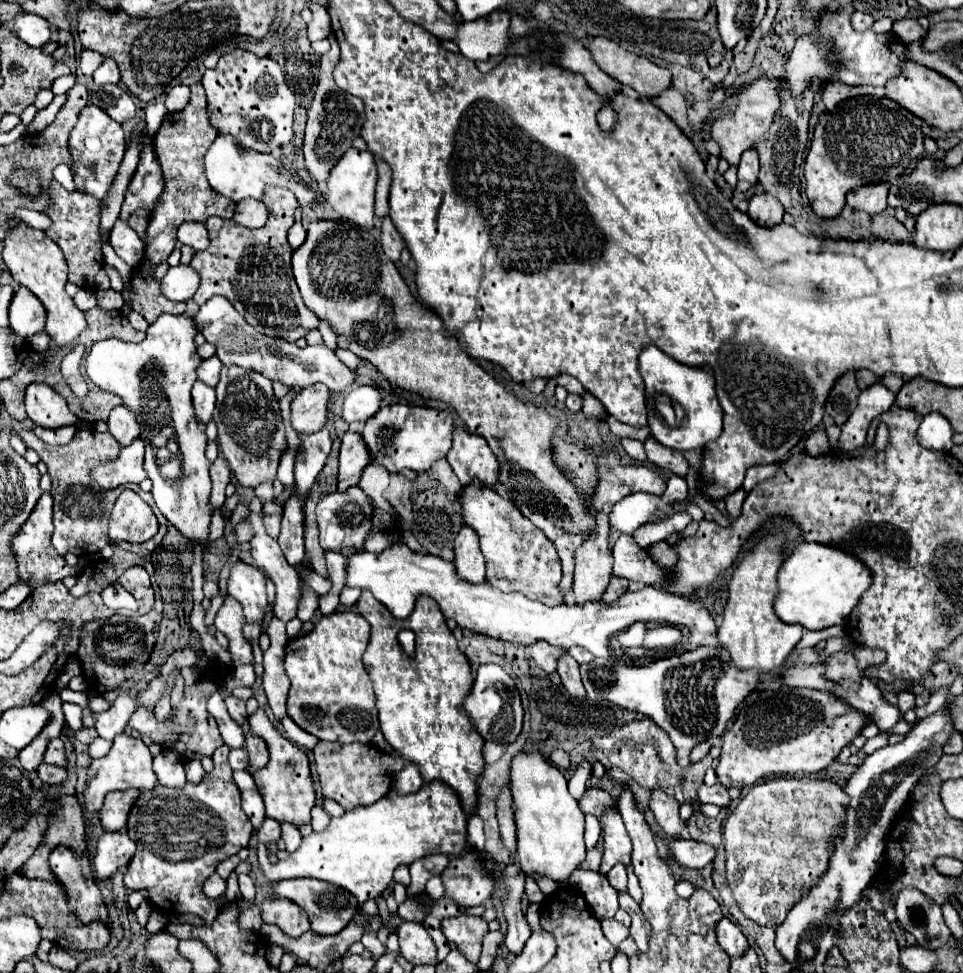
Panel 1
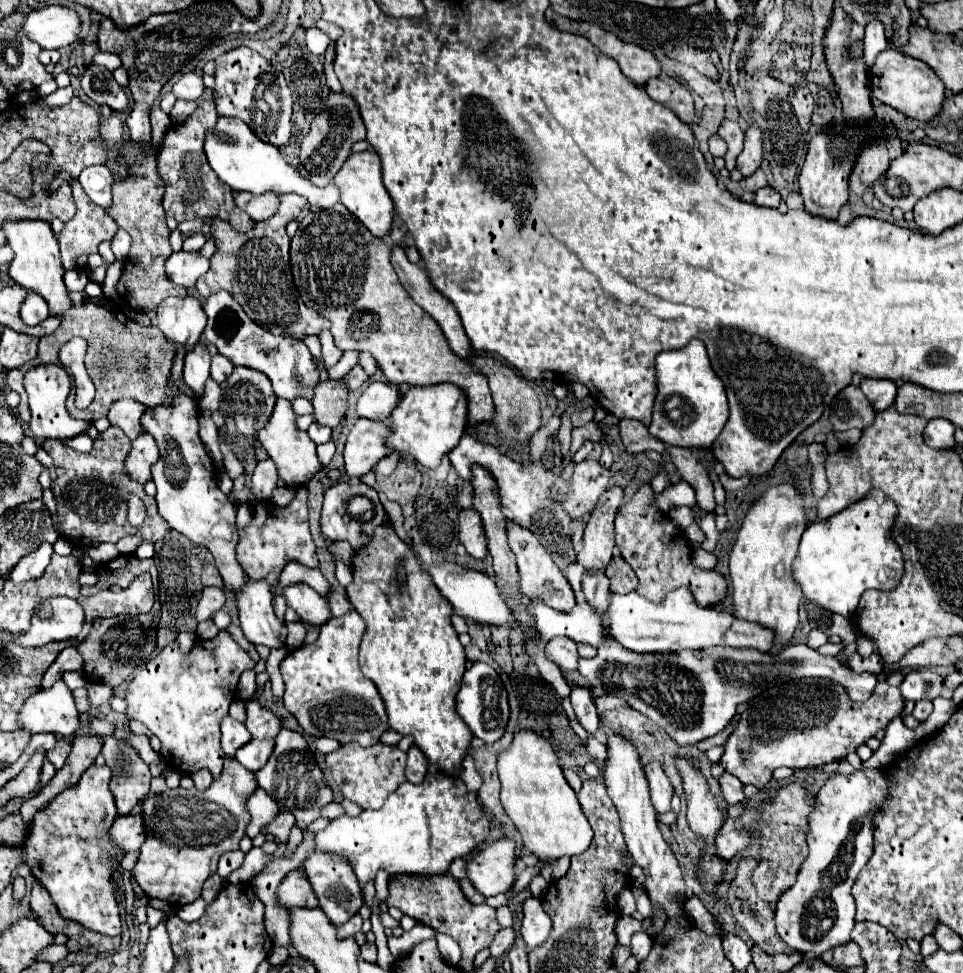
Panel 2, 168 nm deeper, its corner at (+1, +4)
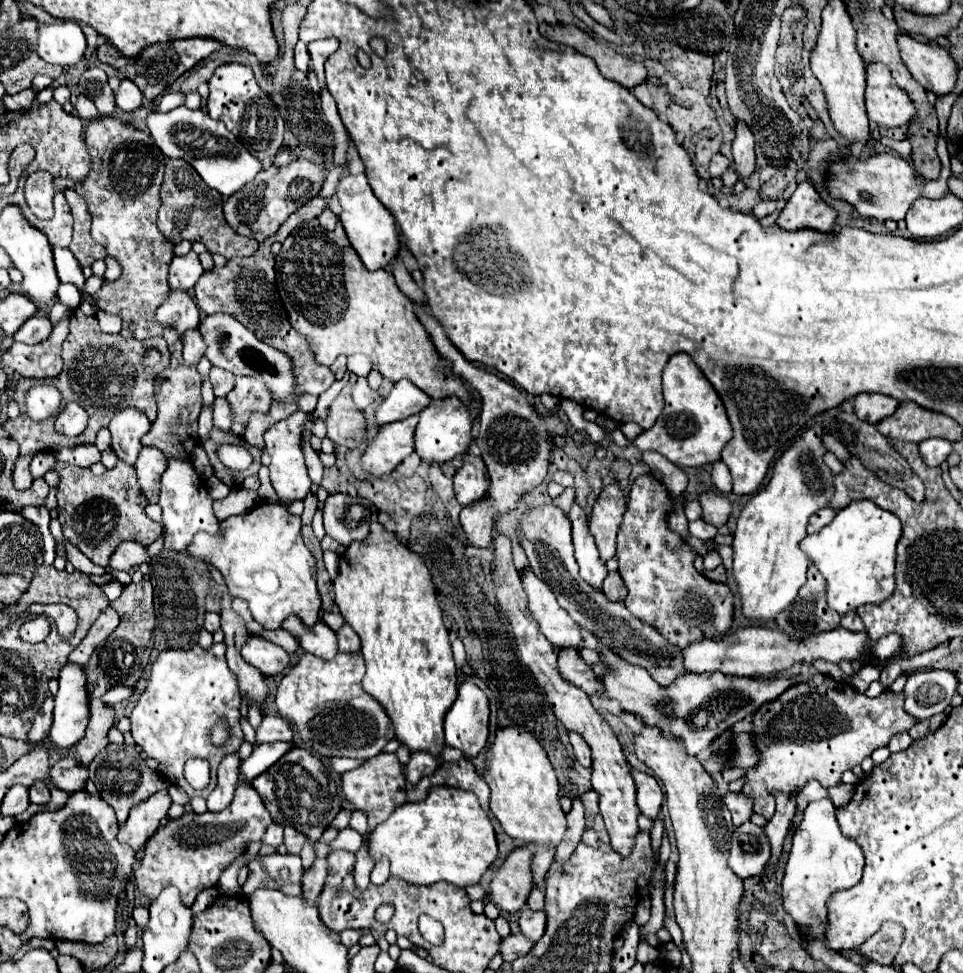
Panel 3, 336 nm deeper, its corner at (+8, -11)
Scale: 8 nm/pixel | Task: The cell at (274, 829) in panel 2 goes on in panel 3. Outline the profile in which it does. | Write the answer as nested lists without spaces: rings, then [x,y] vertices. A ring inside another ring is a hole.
[[[284,827],[284,845],[288,847],[288,853],[298,855],[306,841],[308,839],[304,839],[304,835],[300,835],[300,831],[296,831],[294,827]]]

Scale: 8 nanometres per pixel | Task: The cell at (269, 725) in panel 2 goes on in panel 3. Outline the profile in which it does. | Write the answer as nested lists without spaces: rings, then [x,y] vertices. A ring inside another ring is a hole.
[[[264,715],[262,725],[256,731],[256,743],[276,743],[276,741],[292,741],[292,727],[286,719]]]

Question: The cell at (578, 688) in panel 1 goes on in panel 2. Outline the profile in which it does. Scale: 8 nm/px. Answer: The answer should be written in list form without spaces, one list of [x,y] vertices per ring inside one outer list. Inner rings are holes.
[[[571,684],[571,704],[573,704],[573,710],[575,710],[581,726],[589,734],[595,734],[597,726],[599,726],[599,714],[597,714],[593,698],[585,686],[573,686]]]

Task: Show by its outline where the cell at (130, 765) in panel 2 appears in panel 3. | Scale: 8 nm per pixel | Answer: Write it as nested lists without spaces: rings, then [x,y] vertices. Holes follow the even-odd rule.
[[[108,744],[106,751],[100,751],[100,755],[96,755],[96,759],[88,765],[90,781],[94,781],[100,795],[104,797],[104,801],[108,805],[112,805],[120,825],[128,819],[128,813],[134,805],[138,805],[140,801],[144,801],[152,793],[168,787],[168,781],[146,765],[140,751],[120,751],[123,747],[124,745]]]

